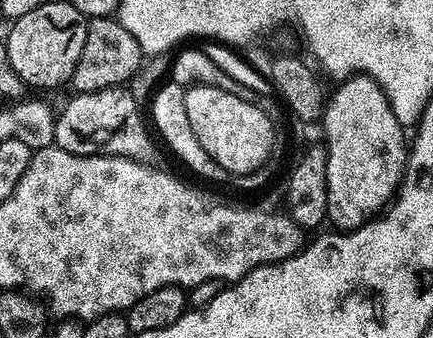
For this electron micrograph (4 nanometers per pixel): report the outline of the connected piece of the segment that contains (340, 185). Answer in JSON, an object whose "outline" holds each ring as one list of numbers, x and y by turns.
{"outline":[[352,75,335,89,335,94,330,94,329,100,326,102,323,115,321,118,321,126,323,125,323,133,327,136,325,139,326,146,326,162,327,162,327,221,330,222,336,230,350,231,352,229,360,229,362,225,379,216,388,205,391,204,393,198,398,194,399,187,403,183,403,175,407,172,407,158,409,156,409,137,406,137,405,127,401,123,397,123,397,115,393,115,393,107,389,103,389,99,385,95,385,91,373,80,372,77,366,75]]}

